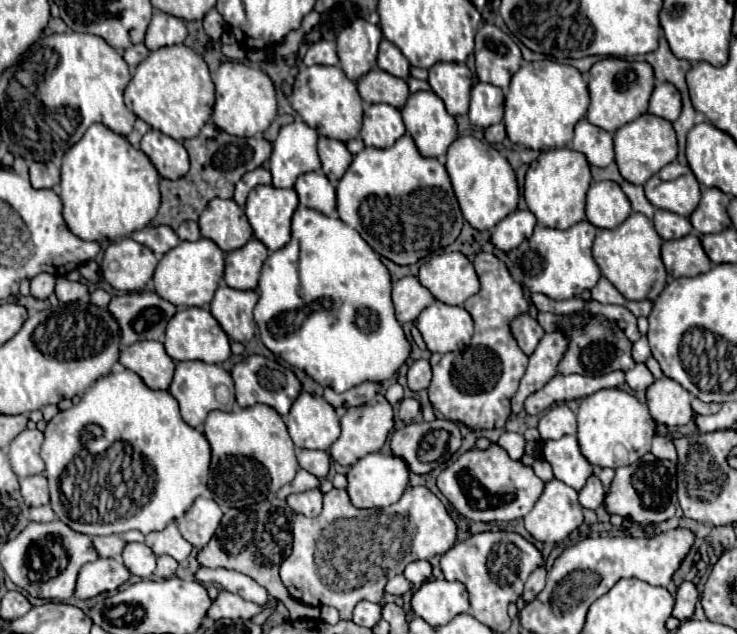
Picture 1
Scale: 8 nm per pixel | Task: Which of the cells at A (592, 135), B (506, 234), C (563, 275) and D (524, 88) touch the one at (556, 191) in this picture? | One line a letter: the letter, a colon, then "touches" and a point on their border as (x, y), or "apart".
A: touches (581, 154)
B: touches (533, 215)
C: touches (558, 228)
D: touches (554, 148)

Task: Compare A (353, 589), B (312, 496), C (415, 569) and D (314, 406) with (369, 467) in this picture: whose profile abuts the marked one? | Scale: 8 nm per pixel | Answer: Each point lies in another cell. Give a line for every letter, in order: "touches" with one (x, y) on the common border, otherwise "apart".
A: touches (370, 508)
B: apart
C: apart
D: apart

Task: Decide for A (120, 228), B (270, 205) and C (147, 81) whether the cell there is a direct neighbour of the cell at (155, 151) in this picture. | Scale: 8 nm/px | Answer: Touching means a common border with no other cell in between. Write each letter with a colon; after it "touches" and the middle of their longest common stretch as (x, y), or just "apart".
A: touches (150, 161)
B: apart
C: touches (166, 134)

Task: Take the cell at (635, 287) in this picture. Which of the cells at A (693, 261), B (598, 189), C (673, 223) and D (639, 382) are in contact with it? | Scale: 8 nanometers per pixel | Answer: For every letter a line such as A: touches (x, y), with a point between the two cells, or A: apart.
A: touches (662, 261)
B: touches (617, 225)
C: touches (656, 230)
D: apart

